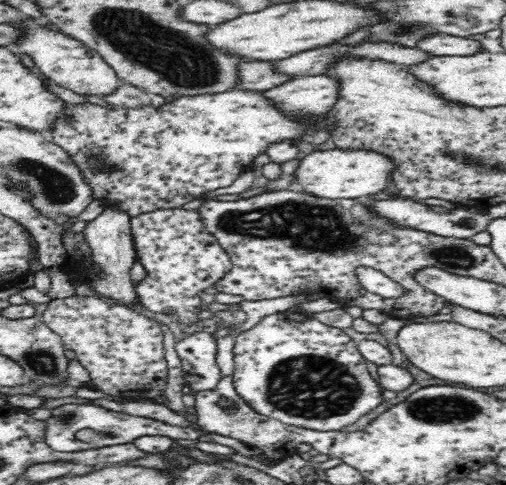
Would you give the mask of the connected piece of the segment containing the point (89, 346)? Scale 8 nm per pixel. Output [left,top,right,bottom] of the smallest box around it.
[40,295,168,405]

